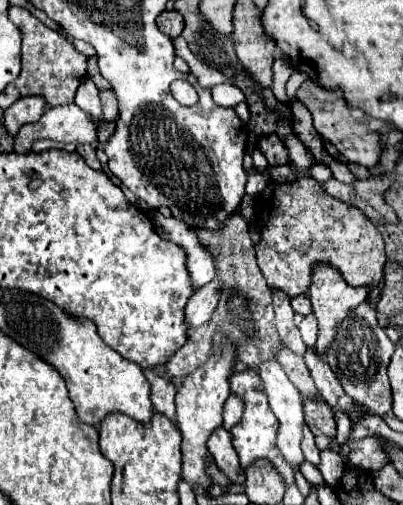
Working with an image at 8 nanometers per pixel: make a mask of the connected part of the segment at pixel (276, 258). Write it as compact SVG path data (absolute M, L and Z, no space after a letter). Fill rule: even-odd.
M301 177L295 179L293 183L275 183L275 189L271 185L257 197L257 201L261 201L259 203L261 209L257 213L257 229L261 231L261 241L255 245L255 251L257 251L259 269L263 271L271 287L287 291L287 295L291 297L307 293L307 287L311 283L311 267L319 261L327 261L335 265L351 287L363 287L363 285L377 287L381 283L383 267L387 261L383 235L363 215L363 211L327 195L315 179L311 181Z

